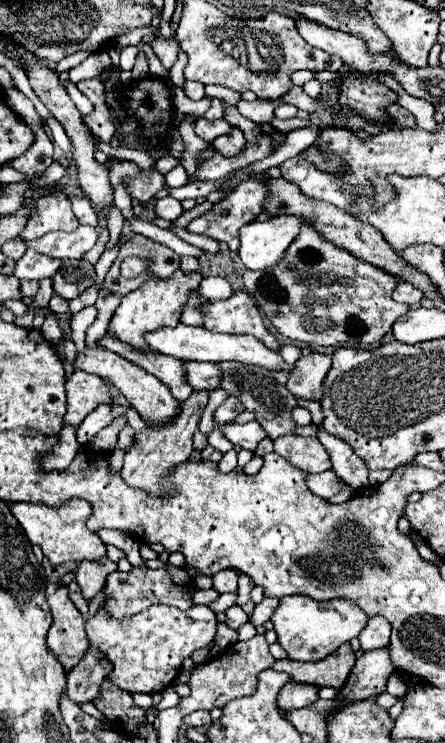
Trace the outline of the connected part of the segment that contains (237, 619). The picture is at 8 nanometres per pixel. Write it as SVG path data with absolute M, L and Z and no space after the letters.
M231 606L231 608L227 608L225 610L225 614L227 614L227 624L233 628L233 630L237 630L241 624L245 624L247 622L247 614L243 612L243 608L241 606Z

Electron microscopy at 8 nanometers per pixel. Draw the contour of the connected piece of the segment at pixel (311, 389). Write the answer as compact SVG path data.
M311 352L309 356L301 356L295 362L295 368L289 372L287 380L287 390L305 400L321 400L321 382L331 368L331 356L321 354L321 352Z

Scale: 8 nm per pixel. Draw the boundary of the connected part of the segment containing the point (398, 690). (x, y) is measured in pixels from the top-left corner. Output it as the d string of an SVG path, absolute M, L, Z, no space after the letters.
M391 674L389 682L387 682L387 692L393 694L393 696L401 696L401 694L407 692L407 686L401 682L399 674Z

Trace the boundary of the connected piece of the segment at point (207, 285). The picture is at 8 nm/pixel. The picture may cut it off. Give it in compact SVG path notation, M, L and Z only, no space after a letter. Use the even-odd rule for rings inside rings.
M207 276L201 280L199 284L199 290L197 290L203 298L209 298L209 300L223 300L223 298L229 298L233 288L231 284L225 280L225 278L215 278L215 276Z

